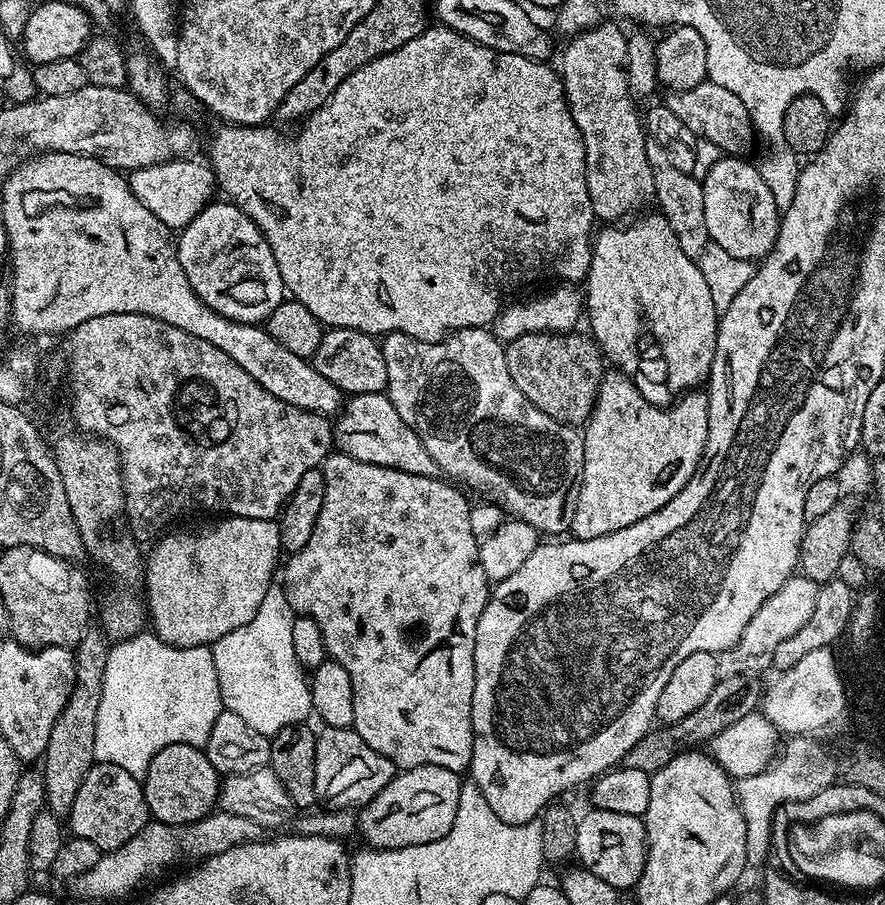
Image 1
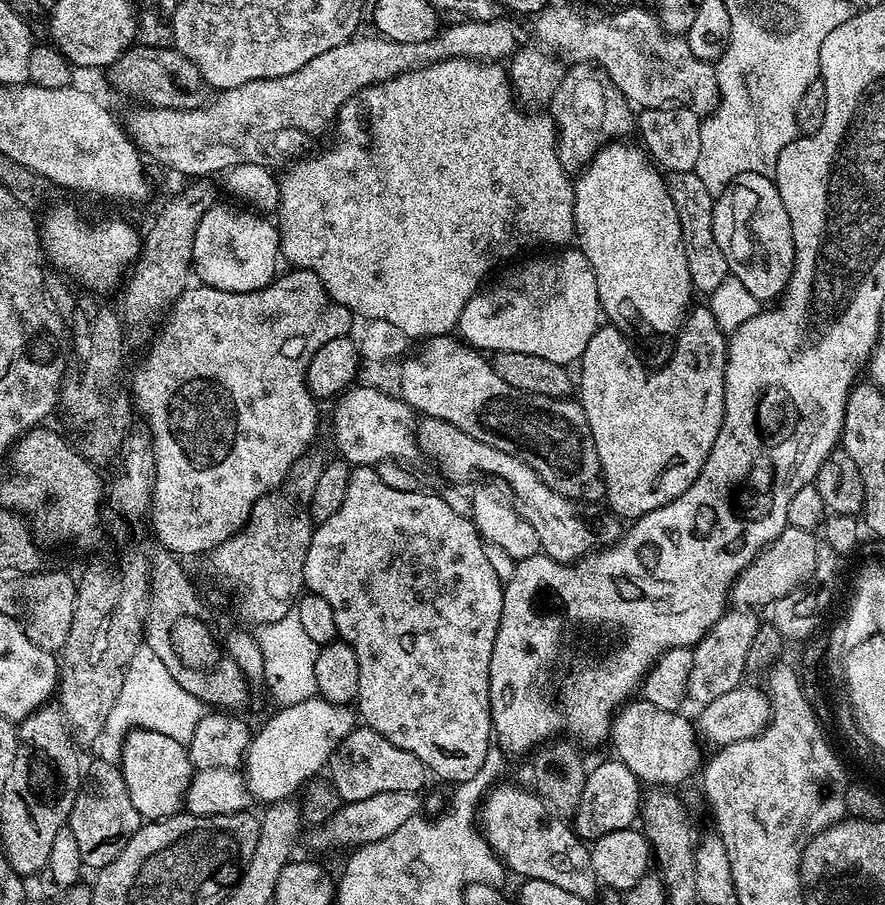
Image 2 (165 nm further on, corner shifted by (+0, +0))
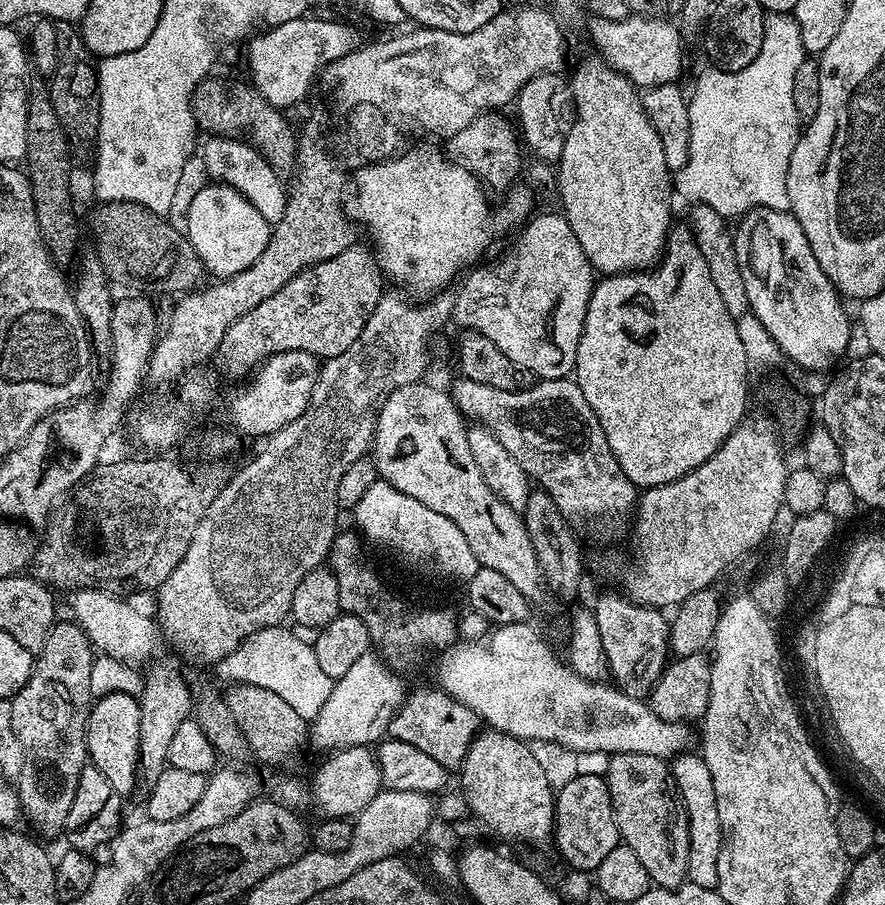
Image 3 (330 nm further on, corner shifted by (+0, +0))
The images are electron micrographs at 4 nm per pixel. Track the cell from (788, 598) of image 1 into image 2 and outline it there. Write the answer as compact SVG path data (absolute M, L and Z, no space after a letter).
M752 610L725 611L724 615L718 618L718 622L714 622L710 631L694 645L694 666L690 666L688 679L689 701L693 700L696 706L703 706L714 702L714 698L741 687L740 671L745 671L747 652L761 624L756 615Z

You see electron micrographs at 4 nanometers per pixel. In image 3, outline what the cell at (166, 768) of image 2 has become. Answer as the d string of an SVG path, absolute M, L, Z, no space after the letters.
M112 692L101 696L93 703L88 714L88 755L102 774L106 774L106 782L114 786L120 797L127 797L127 792L136 784L136 772L140 762L140 701L131 692Z

